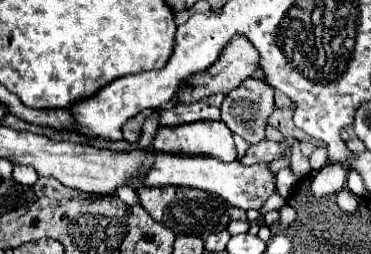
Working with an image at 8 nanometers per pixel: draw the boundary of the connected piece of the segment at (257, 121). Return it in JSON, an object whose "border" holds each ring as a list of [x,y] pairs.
{"border":[[[254,77],[242,81],[236,89],[232,89],[220,105],[222,121],[230,131],[248,143],[258,143],[264,139],[264,129],[272,111],[274,89],[264,79]]]}

